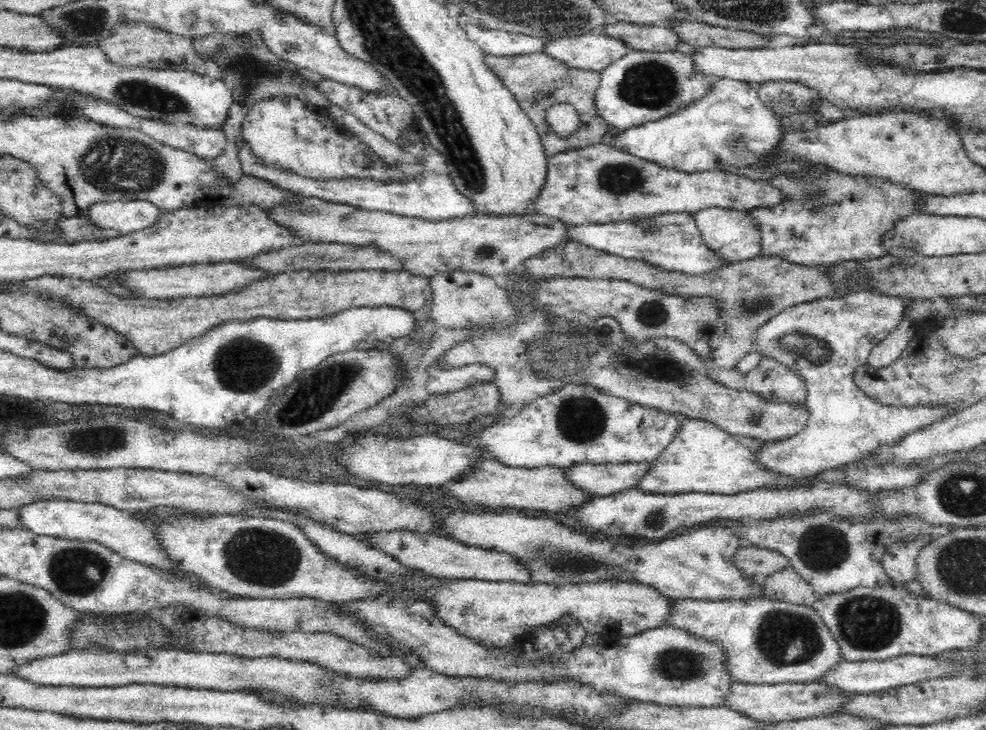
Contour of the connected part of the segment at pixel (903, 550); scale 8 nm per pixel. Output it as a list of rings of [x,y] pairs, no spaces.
[[[928,537],[907,543],[896,543],[884,553],[884,569],[891,580],[906,582],[916,577],[916,558],[920,548],[928,544]]]

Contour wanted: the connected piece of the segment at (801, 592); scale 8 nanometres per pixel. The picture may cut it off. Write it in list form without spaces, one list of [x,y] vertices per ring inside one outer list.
[[[791,567],[768,576],[762,592],[768,599],[811,607],[820,598],[815,588]]]

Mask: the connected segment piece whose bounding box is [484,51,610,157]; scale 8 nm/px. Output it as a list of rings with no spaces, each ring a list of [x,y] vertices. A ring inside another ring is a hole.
[[[544,51],[516,56],[484,54],[484,63],[512,92],[522,111],[530,117],[549,157],[559,152],[568,152],[606,142],[605,138],[609,134],[610,126],[600,118],[595,108],[595,92],[601,80],[601,72],[570,68],[566,63],[553,59]],[[561,103],[569,103],[581,116],[580,128],[568,138],[558,137],[547,122],[547,111]]]

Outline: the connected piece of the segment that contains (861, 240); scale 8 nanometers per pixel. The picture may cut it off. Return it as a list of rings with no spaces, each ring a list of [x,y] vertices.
[[[828,169],[823,175],[820,174],[822,171],[812,171],[805,177],[778,175],[769,179],[771,184],[786,195],[786,200],[771,209],[757,208],[748,212],[752,218],[755,218],[755,223],[761,230],[764,240],[761,254],[782,257],[794,264],[814,267],[886,256],[881,244],[882,236],[888,232],[888,228],[892,228],[896,220],[916,212],[918,192],[884,179],[855,177],[836,172],[834,169]]]

